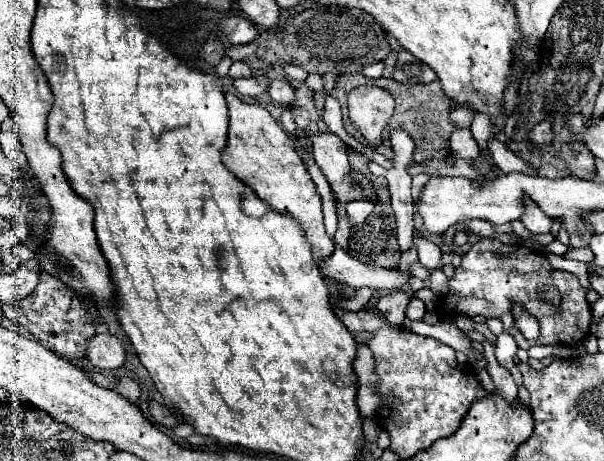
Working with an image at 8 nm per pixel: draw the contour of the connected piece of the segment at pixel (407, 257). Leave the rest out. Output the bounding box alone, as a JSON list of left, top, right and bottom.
[399,244,417,274]

